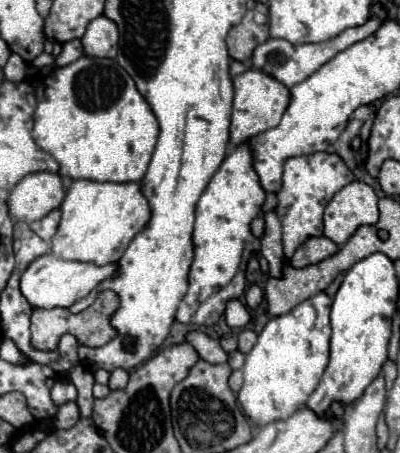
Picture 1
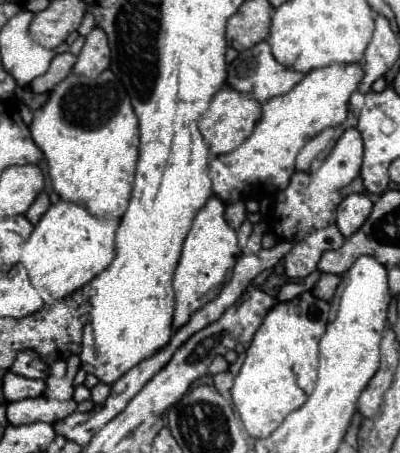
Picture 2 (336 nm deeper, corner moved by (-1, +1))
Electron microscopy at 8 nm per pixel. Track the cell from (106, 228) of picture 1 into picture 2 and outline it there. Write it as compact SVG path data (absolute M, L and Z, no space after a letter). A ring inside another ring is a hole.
M59 201L35 225L35 231L23 245L21 263L31 275L35 287L45 287L55 299L67 297L95 279L115 259L115 231L117 219L95 217L83 205Z

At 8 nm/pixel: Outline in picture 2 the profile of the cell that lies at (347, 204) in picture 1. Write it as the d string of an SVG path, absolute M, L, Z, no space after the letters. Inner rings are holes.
M365 193L359 195L347 195L341 205L337 207L337 227L343 233L343 237L351 237L369 217L371 213L371 199Z

